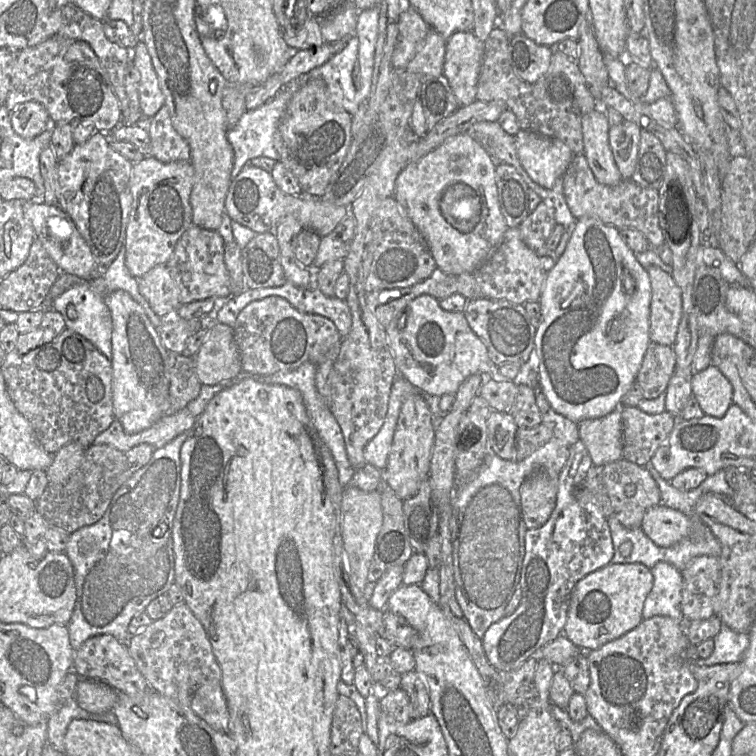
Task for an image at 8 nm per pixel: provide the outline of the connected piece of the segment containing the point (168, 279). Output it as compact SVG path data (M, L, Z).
M158 265L138 279L138 290L160 318L172 315L181 305L179 288L165 265Z

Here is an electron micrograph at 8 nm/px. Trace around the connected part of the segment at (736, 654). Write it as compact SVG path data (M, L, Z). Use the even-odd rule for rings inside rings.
M722 623L720 632L714 637L713 653L706 659L699 659L704 665L740 662L749 646L749 633L737 632Z

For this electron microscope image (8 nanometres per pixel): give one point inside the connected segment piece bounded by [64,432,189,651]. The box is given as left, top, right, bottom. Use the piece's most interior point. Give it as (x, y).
(122, 562)

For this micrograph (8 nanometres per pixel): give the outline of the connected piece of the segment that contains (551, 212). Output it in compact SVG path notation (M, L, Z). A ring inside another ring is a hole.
M542 200L518 228L525 244L535 251L545 245L555 225L555 209Z

